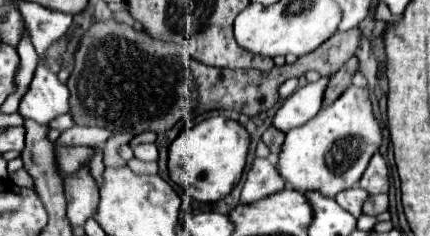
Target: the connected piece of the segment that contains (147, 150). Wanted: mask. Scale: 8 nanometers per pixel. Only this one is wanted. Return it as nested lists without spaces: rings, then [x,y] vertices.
[[[137,144],[133,148],[133,152],[141,160],[157,160],[157,148],[155,148],[155,144]]]

